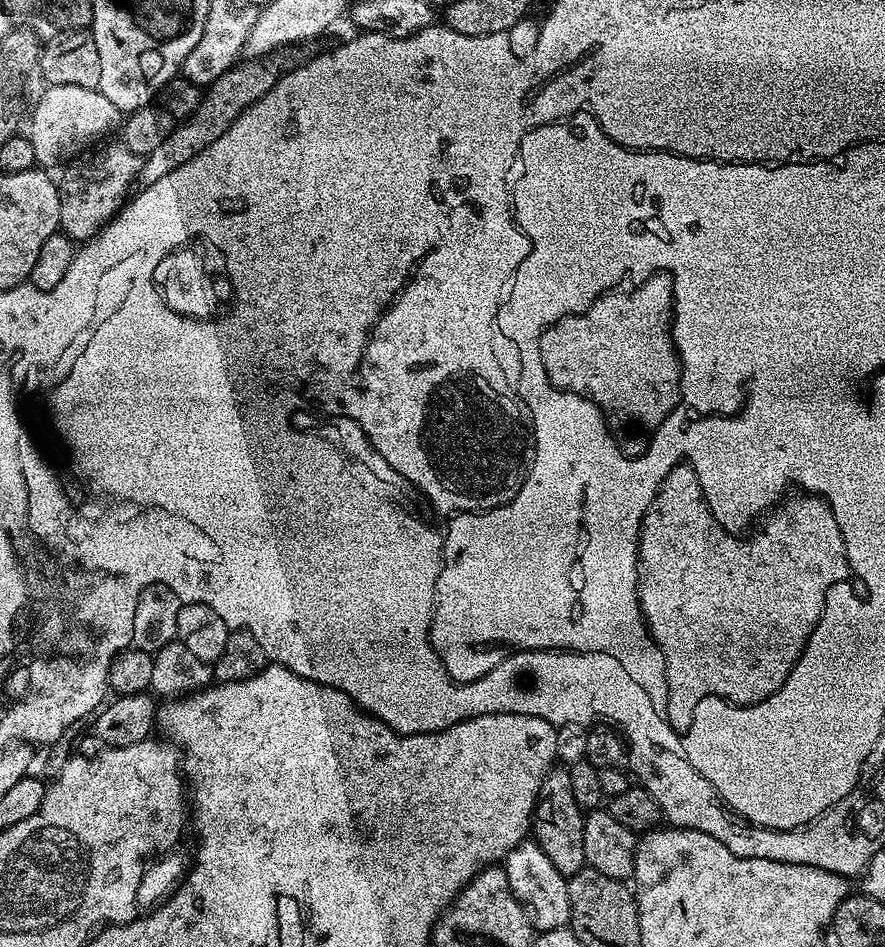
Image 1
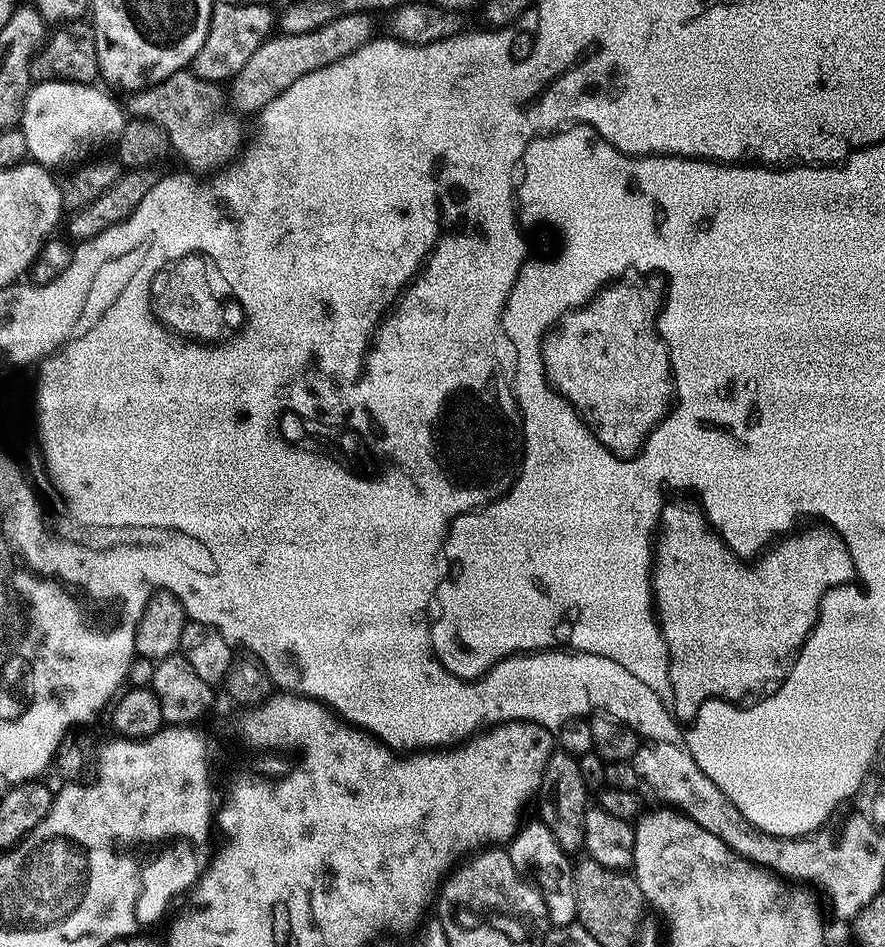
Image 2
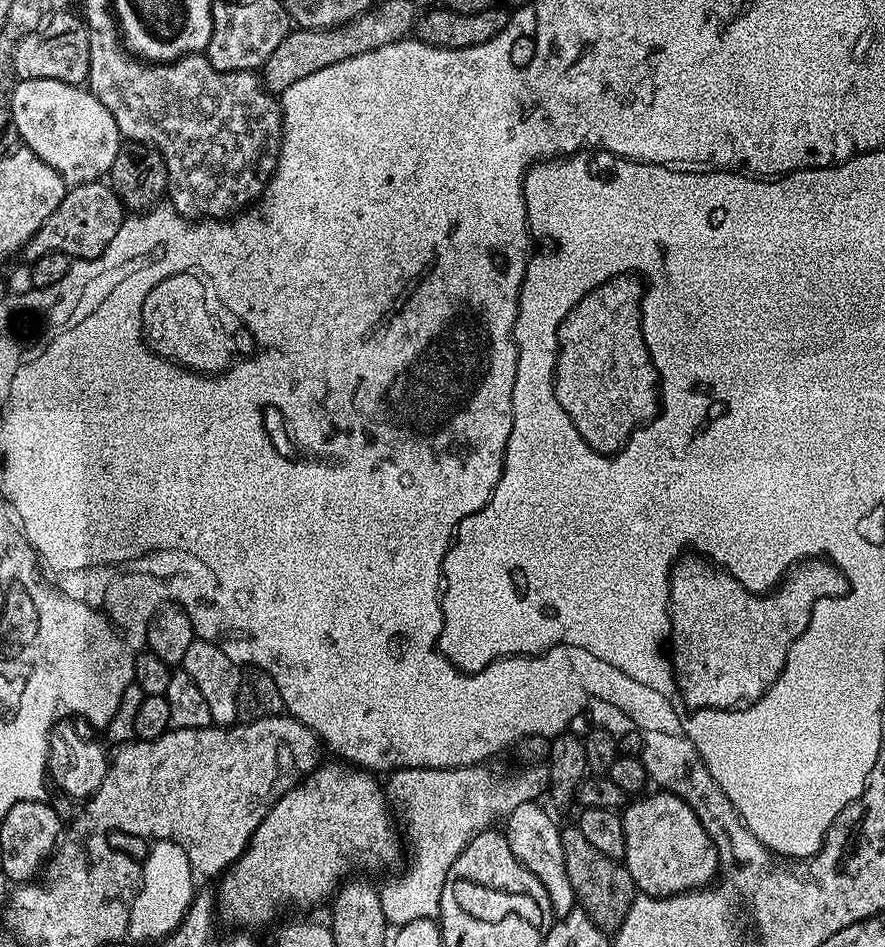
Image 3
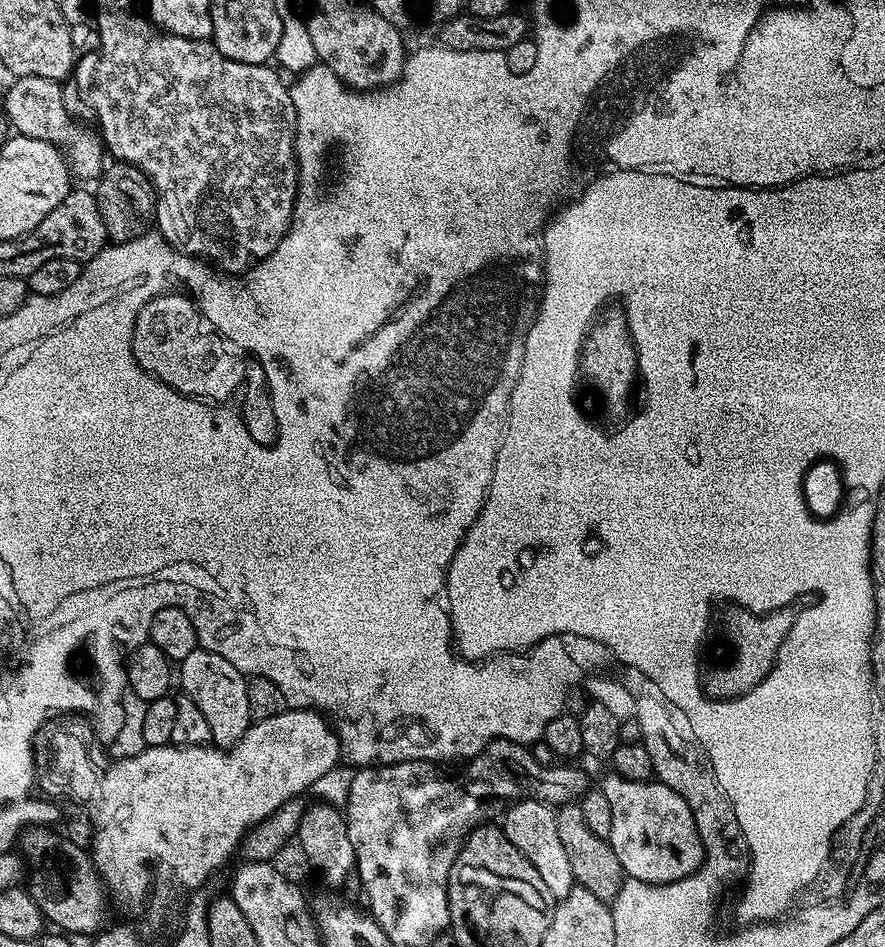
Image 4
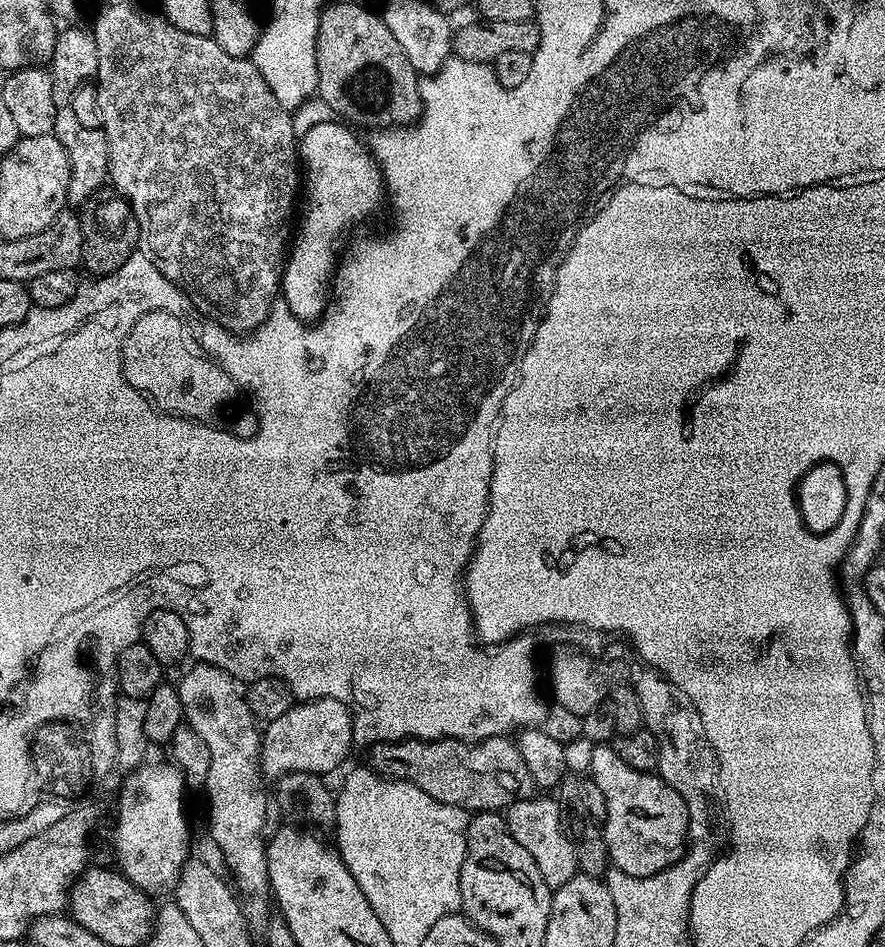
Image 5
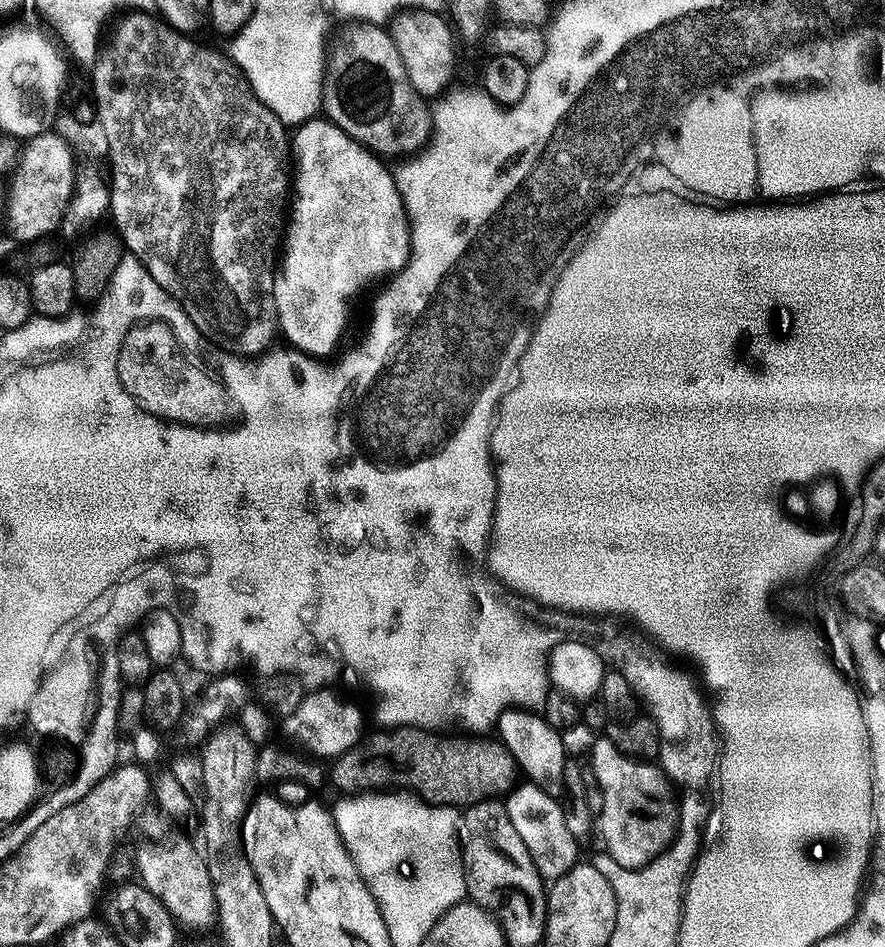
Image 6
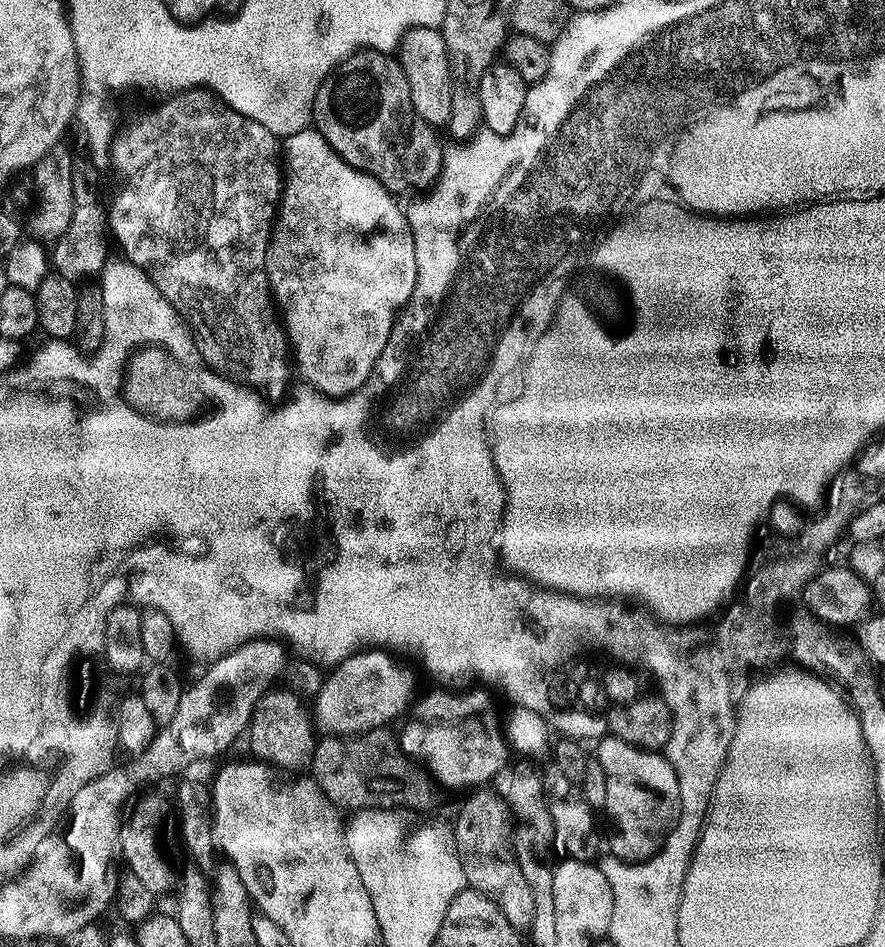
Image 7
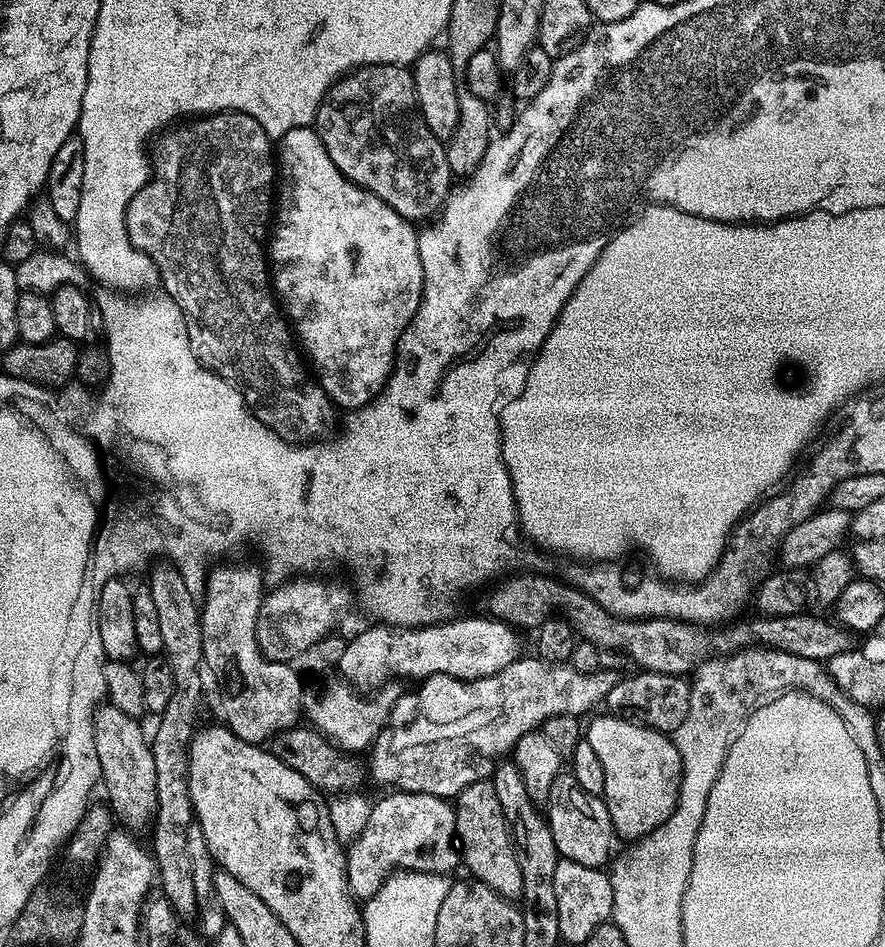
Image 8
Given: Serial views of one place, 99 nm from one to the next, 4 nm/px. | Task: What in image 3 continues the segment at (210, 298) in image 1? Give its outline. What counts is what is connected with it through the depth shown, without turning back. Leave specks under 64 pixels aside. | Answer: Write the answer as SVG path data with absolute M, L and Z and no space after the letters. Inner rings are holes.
M180 262L169 267L149 300L142 304L140 318L141 344L146 354L187 376L200 376L200 380L224 380L224 376L237 372L238 360L249 366L264 356L264 344L252 332L252 324L220 296L220 284L203 266Z

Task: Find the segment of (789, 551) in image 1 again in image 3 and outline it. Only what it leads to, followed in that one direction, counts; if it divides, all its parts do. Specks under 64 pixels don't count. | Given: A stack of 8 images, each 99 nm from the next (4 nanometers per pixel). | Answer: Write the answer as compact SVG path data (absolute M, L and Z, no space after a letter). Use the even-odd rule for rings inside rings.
M699 562L680 564L674 574L672 597L668 599L674 610L674 626L678 629L678 670L680 689L688 695L688 705L703 706L706 702L719 702L721 706L741 704L743 699L758 698L760 687L768 684L771 676L782 667L784 647L800 632L808 611L814 610L814 602L823 593L842 590L837 572L824 569L824 564L812 564L805 572L798 573L783 594L771 596L767 602L754 602L736 583L722 578L720 572L706 570Z

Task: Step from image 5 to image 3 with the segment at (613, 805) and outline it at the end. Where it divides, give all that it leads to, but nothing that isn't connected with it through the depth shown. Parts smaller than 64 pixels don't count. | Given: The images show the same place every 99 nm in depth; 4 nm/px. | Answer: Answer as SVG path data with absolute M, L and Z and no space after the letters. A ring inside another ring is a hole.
M656 790L653 796L649 794L641 795L639 798L627 805L623 809L622 819L624 821L624 833L626 834L626 850L624 851L623 865L628 869L630 878L634 878L637 889L645 896L678 896L681 892L690 892L698 888L711 885L717 879L718 869L720 867L720 855L716 853L716 847L712 841L712 836L702 826L702 822L698 822L698 818L694 814L694 810L690 810L690 806L680 797L676 797L670 790Z

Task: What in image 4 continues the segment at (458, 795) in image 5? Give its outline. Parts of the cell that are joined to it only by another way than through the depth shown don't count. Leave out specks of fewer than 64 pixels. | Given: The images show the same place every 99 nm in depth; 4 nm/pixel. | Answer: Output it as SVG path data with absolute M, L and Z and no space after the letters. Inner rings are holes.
M493 738L467 761L463 783L472 796L487 798L497 796L500 800L515 802L518 800L541 800L543 804L559 806L561 804L575 804L584 799L590 790L588 776L580 768L571 768L571 763L560 762L557 768L547 764L540 764L533 753L525 745L516 744L512 740Z

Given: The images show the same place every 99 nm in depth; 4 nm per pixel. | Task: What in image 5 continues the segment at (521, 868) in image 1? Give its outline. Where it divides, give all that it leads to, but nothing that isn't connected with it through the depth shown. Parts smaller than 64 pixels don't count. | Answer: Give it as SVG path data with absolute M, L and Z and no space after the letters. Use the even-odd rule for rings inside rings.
M537 794L531 800L519 800L510 805L506 809L506 827L514 842L518 842L518 846L522 846L530 858L534 858L534 866L538 866L542 882L555 890L578 875L576 845L573 837L564 833L564 824L560 821L561 805L555 799L547 800L544 796L547 795Z

